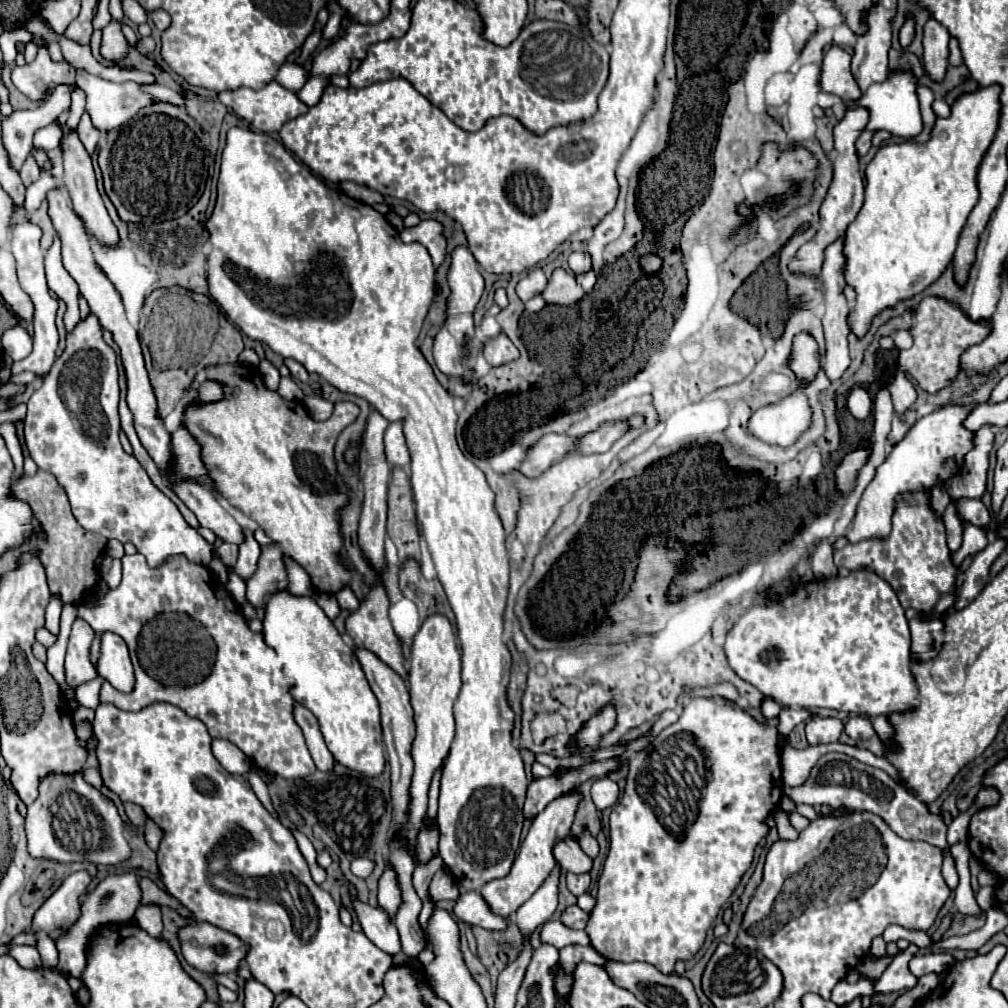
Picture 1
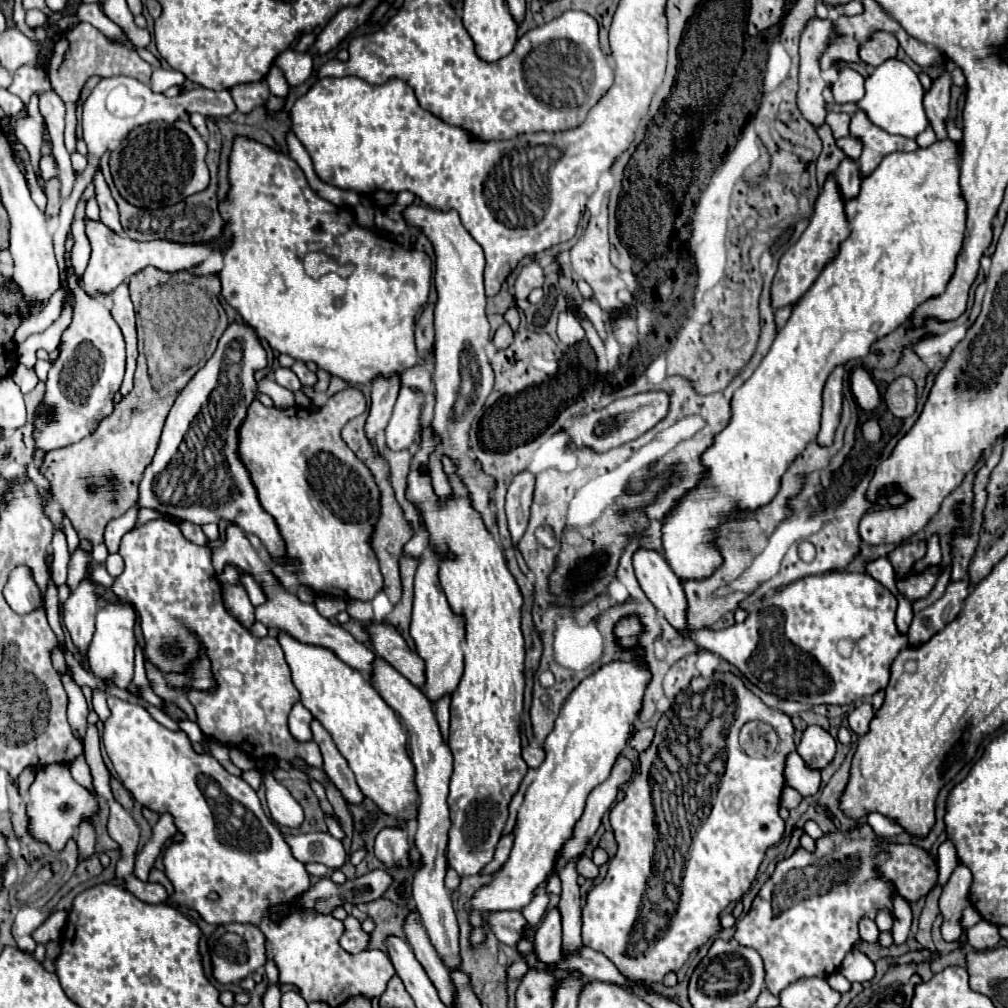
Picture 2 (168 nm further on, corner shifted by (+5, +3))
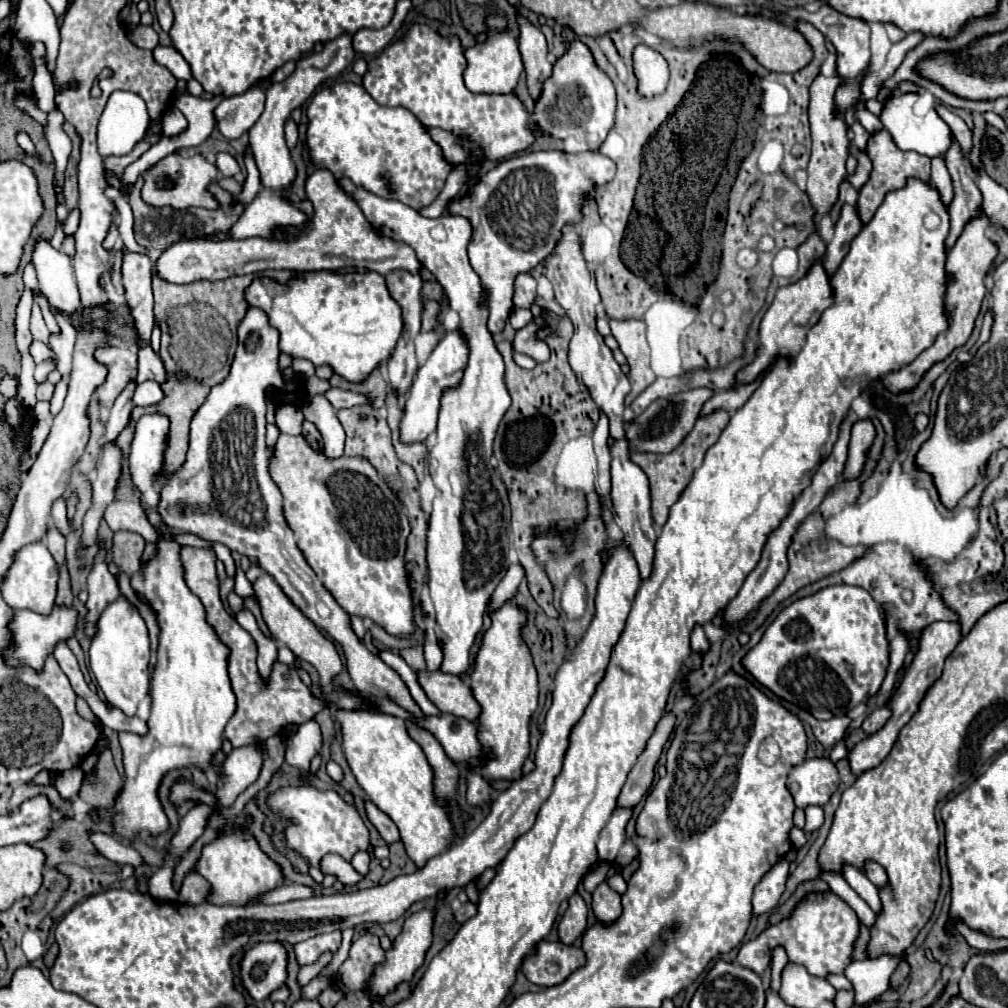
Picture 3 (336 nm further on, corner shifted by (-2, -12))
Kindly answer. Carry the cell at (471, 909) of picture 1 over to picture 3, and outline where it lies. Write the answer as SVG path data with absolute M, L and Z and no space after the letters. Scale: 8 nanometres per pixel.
M542 940L534 946L534 952L524 958L522 972L532 984L556 986L584 964L586 956L582 948Z

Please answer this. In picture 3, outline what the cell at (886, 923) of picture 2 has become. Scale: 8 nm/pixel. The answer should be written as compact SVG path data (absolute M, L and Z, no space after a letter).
M844 862L844 864L842 864L842 876L844 876L844 880L854 888L854 892L856 892L876 914L882 912L882 900L880 900L878 888L876 888L856 866Z

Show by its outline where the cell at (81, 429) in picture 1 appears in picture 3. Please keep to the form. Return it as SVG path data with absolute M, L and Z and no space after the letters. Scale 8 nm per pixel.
M108 346L108 348L96 348L94 360L104 364L108 370L106 380L94 390L94 400L100 404L100 410L104 416L108 416L116 396L132 382L136 380L136 366L138 358L128 348Z

